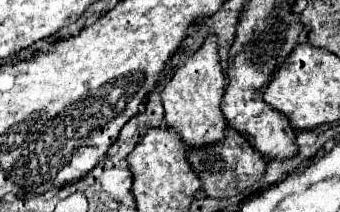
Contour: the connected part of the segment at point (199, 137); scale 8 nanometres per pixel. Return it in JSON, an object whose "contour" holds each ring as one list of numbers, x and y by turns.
{"contour":[[208,34,202,42,202,46,186,58,182,68,176,70,172,80,166,84,162,92,162,104,164,104,164,120,170,128,174,128,186,148,196,148,202,144,212,144,222,140,226,118,220,110,220,100,224,92,224,72,220,64,218,54,218,38,216,34]]}

